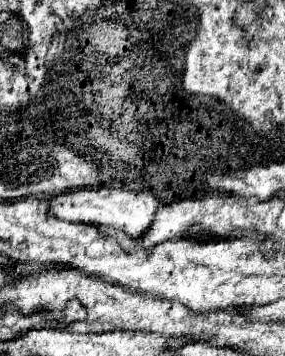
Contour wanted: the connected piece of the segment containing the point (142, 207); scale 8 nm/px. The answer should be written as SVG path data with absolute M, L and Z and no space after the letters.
M79 189L49 199L53 215L63 221L85 221L95 225L107 225L127 233L129 237L141 237L153 223L155 213L163 203L151 191L131 191L131 189Z

